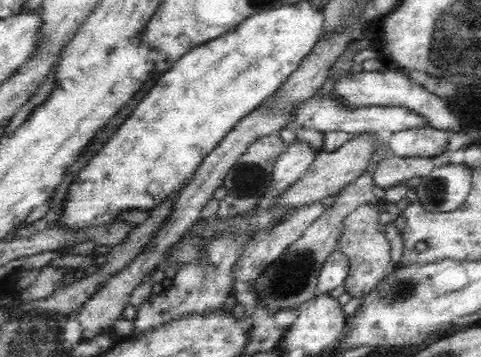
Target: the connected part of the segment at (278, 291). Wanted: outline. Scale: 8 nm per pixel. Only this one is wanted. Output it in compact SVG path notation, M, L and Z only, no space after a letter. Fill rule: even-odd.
M370 173L356 182L344 187L334 196L334 207L330 215L315 220L299 239L294 240L276 256L273 261L267 262L253 277L245 283L248 292L252 294L258 308L264 312L294 312L304 302L314 298L317 288L318 275L324 261L335 250L335 242L338 236L341 216L346 214L356 203L362 201L376 202L372 194L372 180Z

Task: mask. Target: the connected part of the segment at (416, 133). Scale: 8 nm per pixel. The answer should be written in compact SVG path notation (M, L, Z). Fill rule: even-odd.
M430 125L414 126L392 133L387 147L398 155L440 156L452 147L452 133Z

